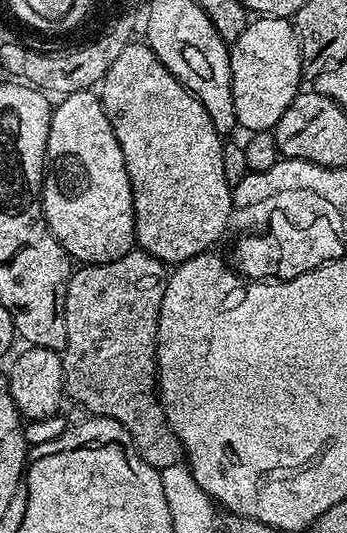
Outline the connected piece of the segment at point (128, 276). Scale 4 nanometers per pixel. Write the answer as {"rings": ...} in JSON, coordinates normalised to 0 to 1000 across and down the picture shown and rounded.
{"rings":[[[386,469],[369,473],[354,484],[323,488],[305,495],[251,495],[222,505],[199,520],[193,559],[187,561],[187,602],[193,604],[193,642],[182,655],[179,690],[184,692],[184,734],[222,758],[248,765],[248,775],[268,780],[297,780],[317,788],[340,788],[357,799],[369,824],[378,827],[395,854],[412,859],[438,878],[467,880],[513,869],[516,850],[524,846],[522,831],[501,818],[476,792],[464,752],[458,749],[458,700],[452,696],[452,621],[458,619],[458,582],[470,574],[470,552],[487,527],[481,497],[429,473]]]}

